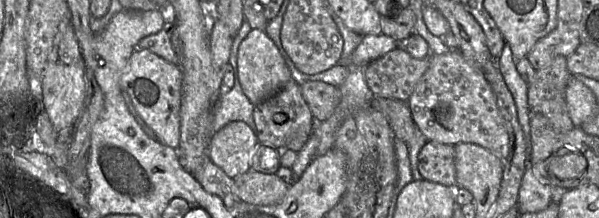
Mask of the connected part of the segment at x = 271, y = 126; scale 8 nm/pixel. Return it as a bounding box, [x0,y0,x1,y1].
[253,78,313,151]

